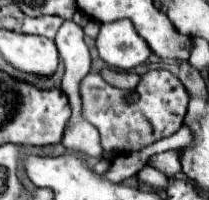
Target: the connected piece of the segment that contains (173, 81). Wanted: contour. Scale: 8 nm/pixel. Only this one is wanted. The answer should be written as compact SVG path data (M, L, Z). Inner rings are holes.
M152 69L152 71L148 71L140 77L140 83L138 83L136 91L140 95L138 101L126 103L124 101L126 93L112 87L110 83L106 83L100 77L100 73L88 73L80 81L82 117L98 129L100 139L102 139L102 149L110 155L140 151L142 147L148 147L154 141L176 133L184 123L184 115L188 111L190 95L176 75L172 75L166 69ZM132 131L138 131L140 137L142 137L138 145L128 141L128 133L132 133Z

